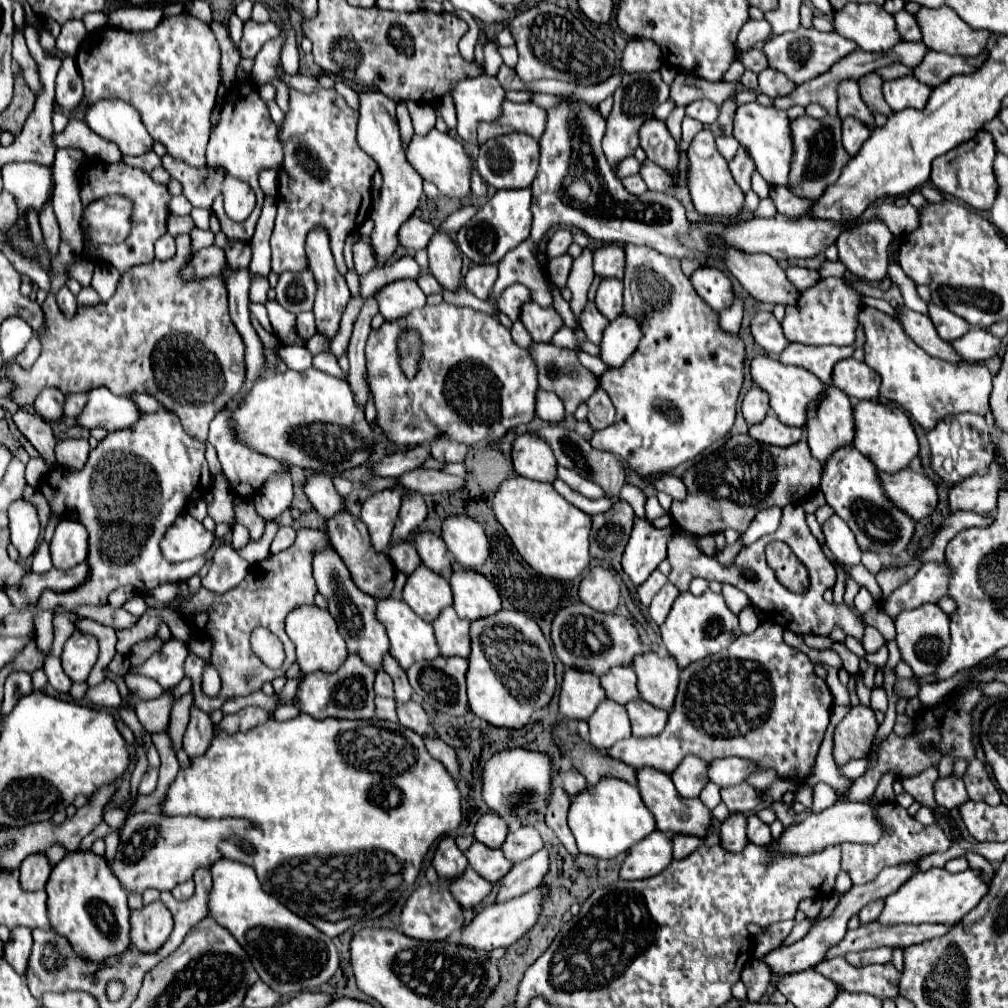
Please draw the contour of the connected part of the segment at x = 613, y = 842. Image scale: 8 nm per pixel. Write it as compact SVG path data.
M606 776L596 786L588 786L580 796L572 796L568 824L578 842L578 850L596 858L616 858L656 830L654 816L644 806L638 788L614 776Z

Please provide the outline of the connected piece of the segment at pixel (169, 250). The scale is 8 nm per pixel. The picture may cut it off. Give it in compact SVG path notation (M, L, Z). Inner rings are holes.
M164 234L164 236L156 242L154 250L156 250L156 258L158 258L158 260L170 260L170 258L174 256L174 252L176 252L176 248L174 248L174 238L172 238L170 234Z

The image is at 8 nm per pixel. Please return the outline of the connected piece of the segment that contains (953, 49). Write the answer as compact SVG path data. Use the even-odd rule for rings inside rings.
M922 8L916 14L916 20L922 30L924 44L932 50L932 46L946 46L934 48L946 54L960 54L960 56L978 56L984 52L990 32L974 32L952 12L950 8Z

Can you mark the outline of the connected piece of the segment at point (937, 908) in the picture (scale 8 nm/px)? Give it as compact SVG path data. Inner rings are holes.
M932 868L928 872L914 874L892 896L886 898L886 906L878 916L882 924L958 924L978 902L988 894L990 884L984 882L980 870L948 872L946 868Z

